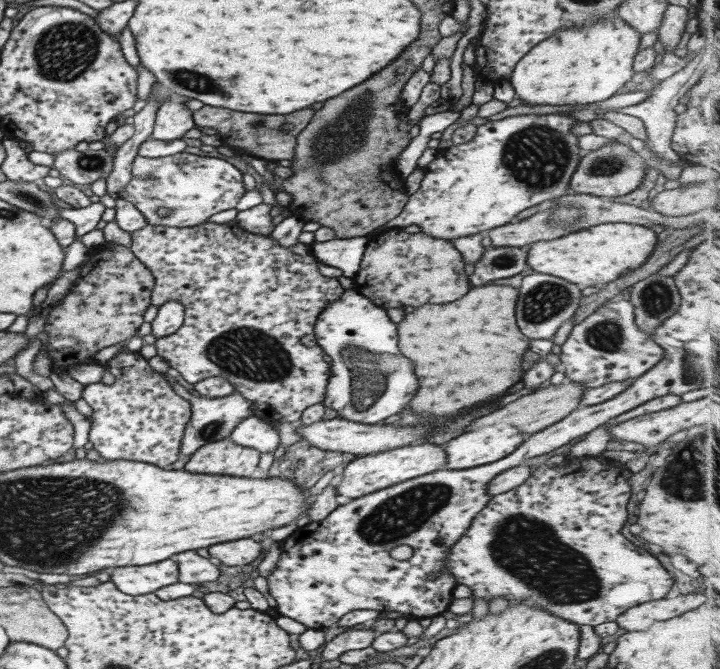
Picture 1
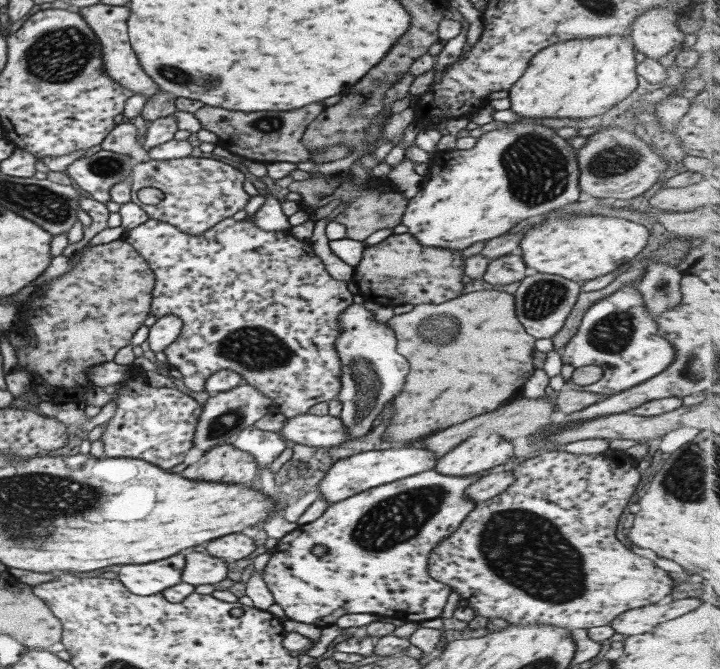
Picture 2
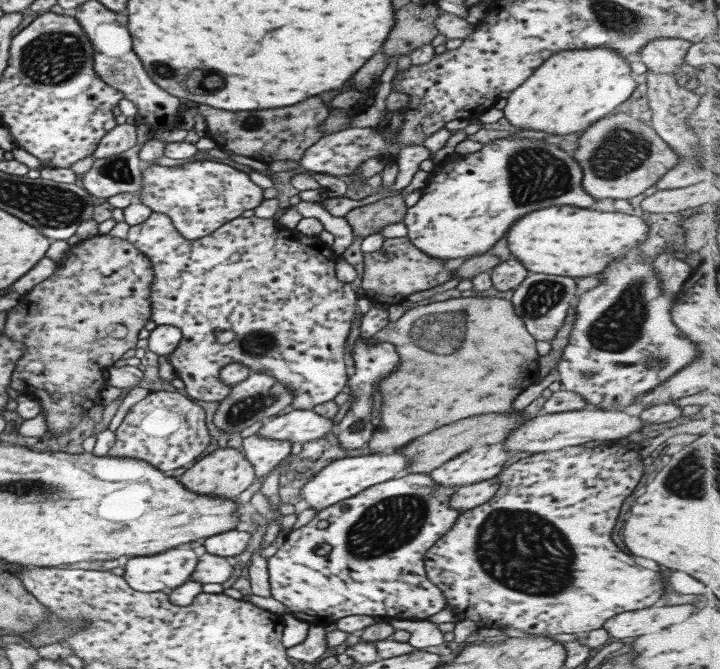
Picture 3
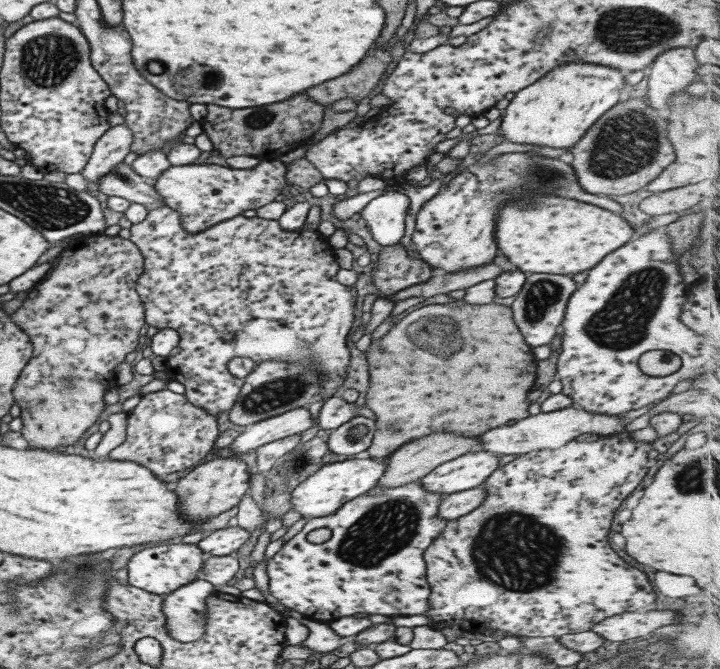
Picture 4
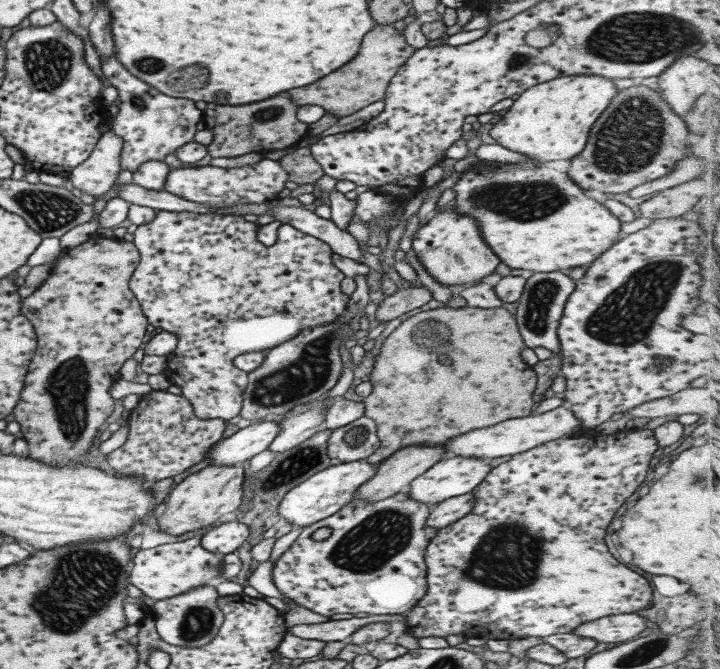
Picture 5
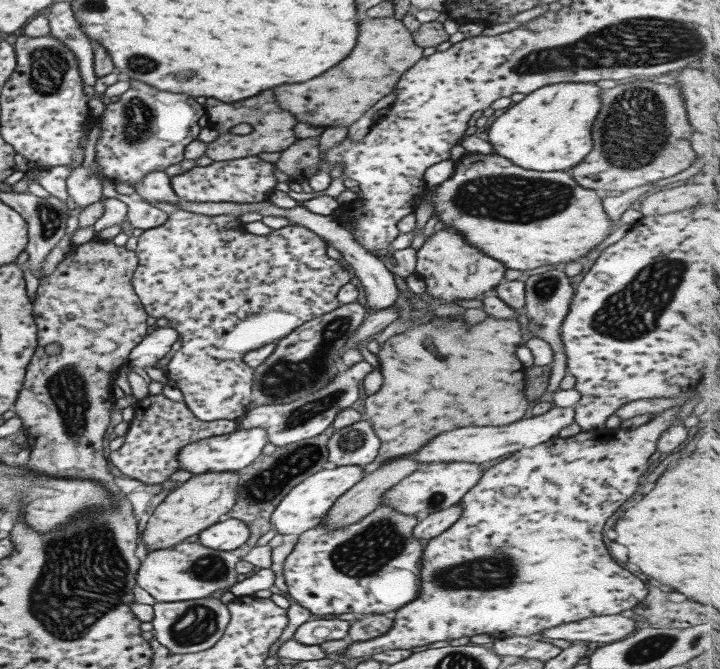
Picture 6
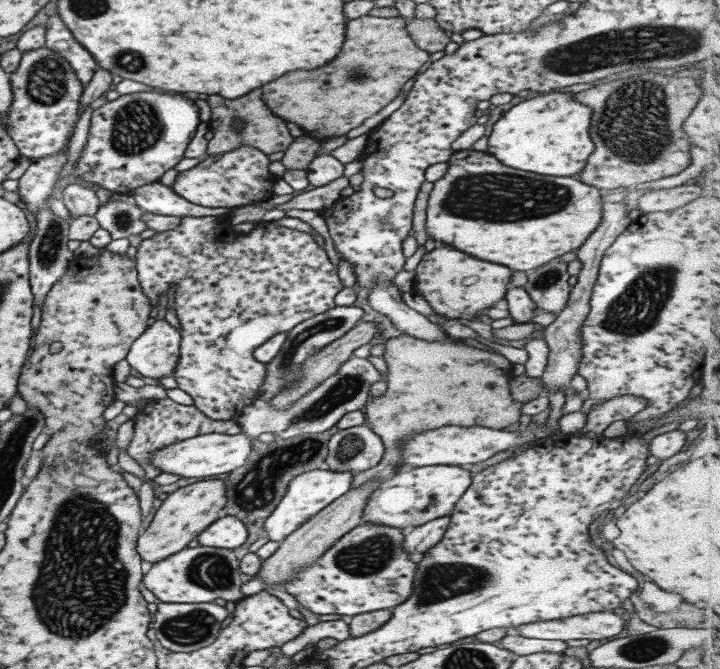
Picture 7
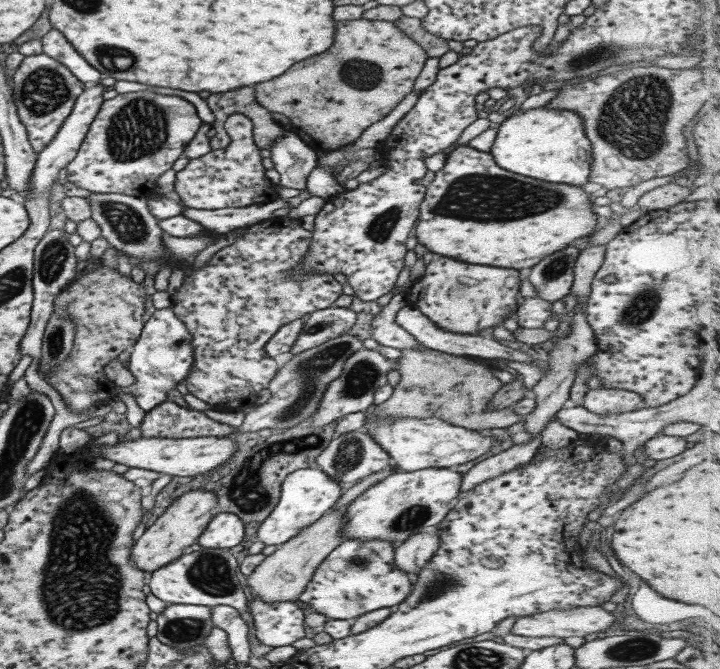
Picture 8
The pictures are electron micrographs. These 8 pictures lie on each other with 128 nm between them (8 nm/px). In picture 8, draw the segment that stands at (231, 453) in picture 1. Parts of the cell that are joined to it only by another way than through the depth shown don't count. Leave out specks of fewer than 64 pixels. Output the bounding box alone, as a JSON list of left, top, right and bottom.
[129,489,216,574]

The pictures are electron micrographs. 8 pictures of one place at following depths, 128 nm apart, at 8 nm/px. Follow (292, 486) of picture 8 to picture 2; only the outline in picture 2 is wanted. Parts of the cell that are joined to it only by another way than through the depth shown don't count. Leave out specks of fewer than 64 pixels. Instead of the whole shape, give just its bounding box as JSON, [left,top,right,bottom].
[317,445,435,503]

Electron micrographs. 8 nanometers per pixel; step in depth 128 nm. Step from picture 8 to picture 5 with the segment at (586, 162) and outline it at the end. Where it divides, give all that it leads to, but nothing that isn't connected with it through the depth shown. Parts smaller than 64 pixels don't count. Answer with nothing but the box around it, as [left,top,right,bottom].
[488,74,618,162]

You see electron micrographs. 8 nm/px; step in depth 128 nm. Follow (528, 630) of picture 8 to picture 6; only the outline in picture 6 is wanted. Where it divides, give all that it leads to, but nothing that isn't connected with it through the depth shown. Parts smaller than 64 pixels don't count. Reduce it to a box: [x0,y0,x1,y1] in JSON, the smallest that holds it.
[538,614,636,644]

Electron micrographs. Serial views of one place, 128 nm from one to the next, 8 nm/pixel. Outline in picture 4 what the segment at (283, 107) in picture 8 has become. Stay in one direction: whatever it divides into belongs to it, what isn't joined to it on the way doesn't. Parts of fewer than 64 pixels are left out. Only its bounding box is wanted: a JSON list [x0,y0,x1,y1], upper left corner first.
[307,46,391,106]

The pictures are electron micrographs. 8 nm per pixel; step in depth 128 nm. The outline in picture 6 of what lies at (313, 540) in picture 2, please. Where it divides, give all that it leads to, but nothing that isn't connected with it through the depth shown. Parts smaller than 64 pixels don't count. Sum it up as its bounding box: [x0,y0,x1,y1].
[282,505,422,615]

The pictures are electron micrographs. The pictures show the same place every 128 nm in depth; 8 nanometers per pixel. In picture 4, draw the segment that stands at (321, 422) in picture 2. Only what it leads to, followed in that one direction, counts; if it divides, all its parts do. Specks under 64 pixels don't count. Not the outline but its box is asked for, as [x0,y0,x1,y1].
[229,406,313,456]

